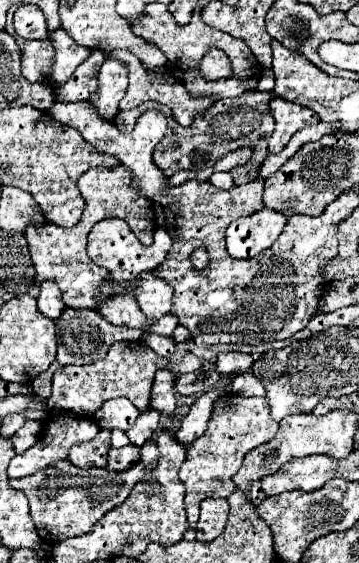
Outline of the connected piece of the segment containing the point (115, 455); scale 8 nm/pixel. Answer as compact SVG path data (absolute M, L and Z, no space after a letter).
M129 444L129 446L123 446L123 448L111 448L109 450L109 462L107 462L107 468L111 470L125 470L127 466L131 466L131 462L137 462L139 460L139 448Z

